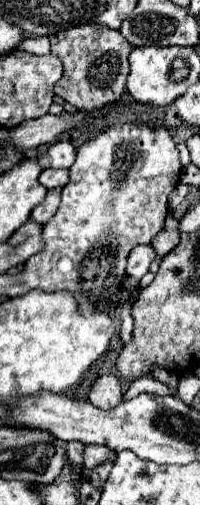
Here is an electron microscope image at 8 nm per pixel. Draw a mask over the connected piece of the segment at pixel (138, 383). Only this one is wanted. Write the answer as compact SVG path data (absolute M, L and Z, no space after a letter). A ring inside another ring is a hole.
M140 377L140 379L136 379L132 385L130 385L130 389L124 393L124 399L132 399L132 397L136 397L136 395L140 395L140 393L158 393L158 395L172 395L172 391L170 391L170 387L168 385L164 385L164 383L160 383L160 381L156 381L156 379L152 379L152 377Z

